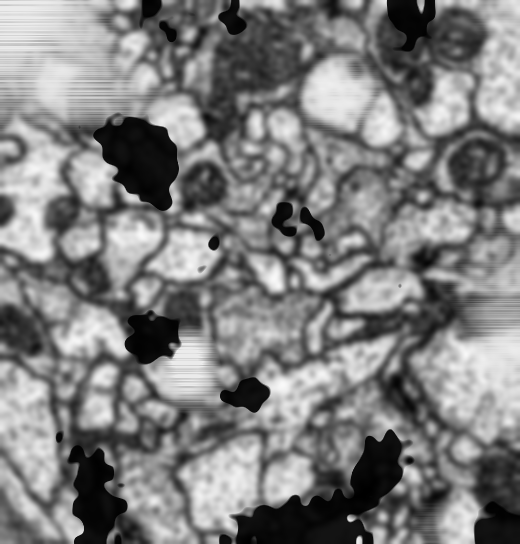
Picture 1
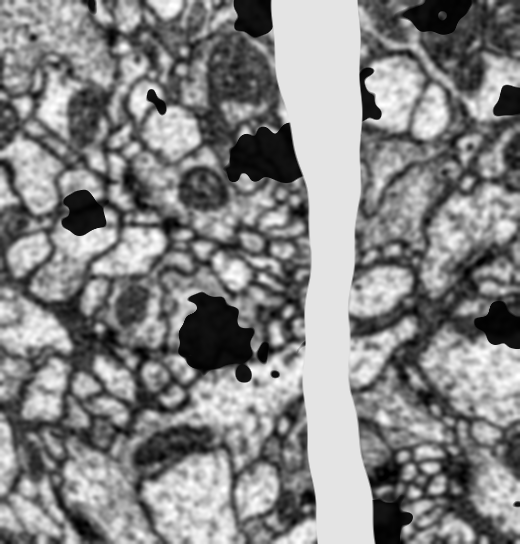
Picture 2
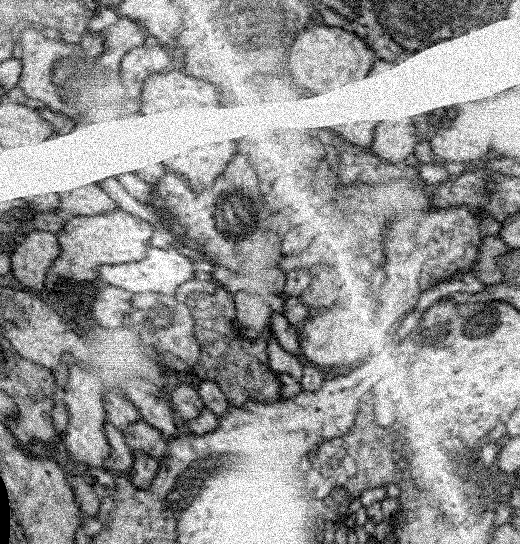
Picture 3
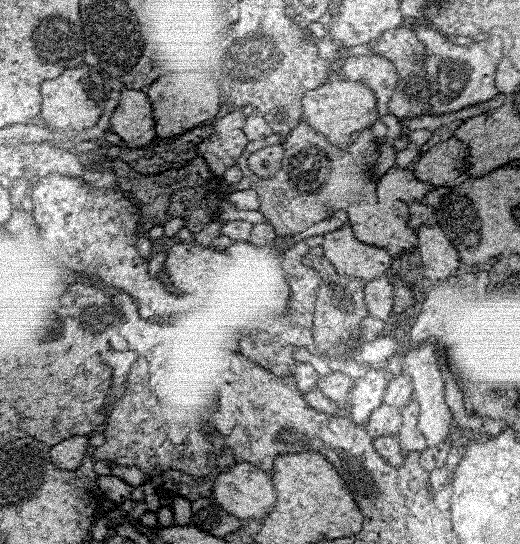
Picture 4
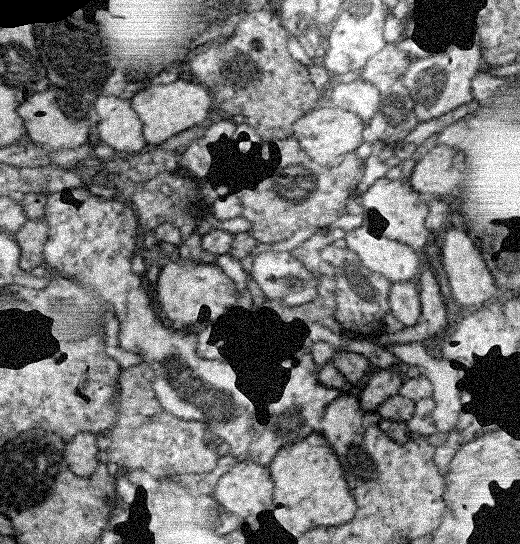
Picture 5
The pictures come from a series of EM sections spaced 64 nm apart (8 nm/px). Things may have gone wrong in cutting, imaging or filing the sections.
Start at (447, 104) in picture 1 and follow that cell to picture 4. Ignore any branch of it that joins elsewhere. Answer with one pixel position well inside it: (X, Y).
(73, 102)

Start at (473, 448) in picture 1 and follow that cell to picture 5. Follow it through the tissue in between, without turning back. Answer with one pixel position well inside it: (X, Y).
(81, 455)

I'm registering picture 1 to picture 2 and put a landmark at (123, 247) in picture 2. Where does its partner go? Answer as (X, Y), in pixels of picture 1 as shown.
(172, 250)

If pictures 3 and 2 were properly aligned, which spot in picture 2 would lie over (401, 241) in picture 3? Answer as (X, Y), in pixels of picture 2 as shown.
(440, 222)

